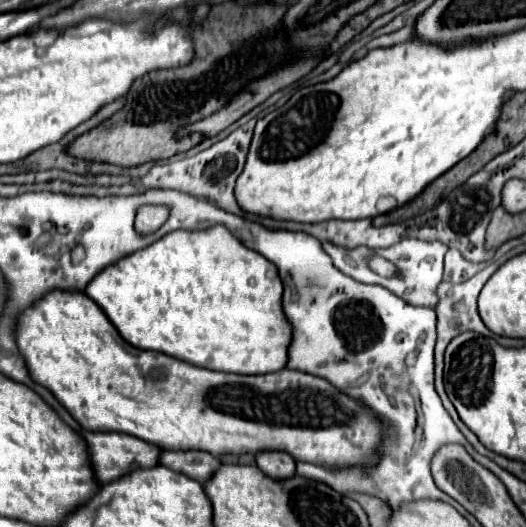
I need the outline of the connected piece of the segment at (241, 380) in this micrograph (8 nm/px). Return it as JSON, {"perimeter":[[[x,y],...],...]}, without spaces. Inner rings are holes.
{"perimeter":[[[48,293],[20,317],[16,341],[32,379],[48,387],[84,431],[126,433],[164,449],[202,449],[212,455],[286,451],[296,461],[314,463],[332,471],[348,469],[352,465],[370,467],[380,461],[380,443],[386,429],[384,421],[362,401],[348,397],[324,377],[292,369],[266,375],[220,373],[190,365],[158,351],[136,349],[120,337],[104,311],[84,293]]]}

